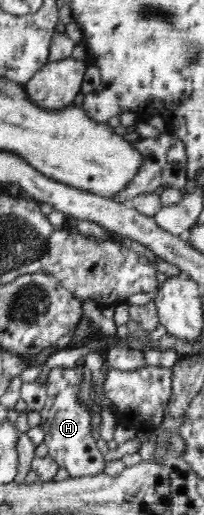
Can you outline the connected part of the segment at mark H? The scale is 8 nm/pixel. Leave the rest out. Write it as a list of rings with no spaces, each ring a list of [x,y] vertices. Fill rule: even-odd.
[[[82,366],[72,368],[55,367],[49,371],[46,386],[47,401],[41,414],[40,426],[44,430],[46,454],[58,463],[59,467],[66,468],[68,477],[98,475],[105,470],[103,453],[98,449],[96,440],[90,431],[90,413],[80,404],[79,393],[82,383]]]

